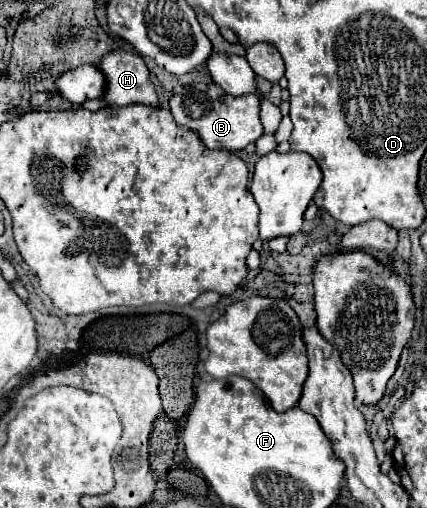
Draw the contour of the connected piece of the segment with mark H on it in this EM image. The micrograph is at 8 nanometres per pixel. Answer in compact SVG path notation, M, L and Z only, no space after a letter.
M116 49L102 57L100 71L106 77L102 101L110 107L122 107L130 103L158 105L156 89L148 77L144 59L134 51Z

